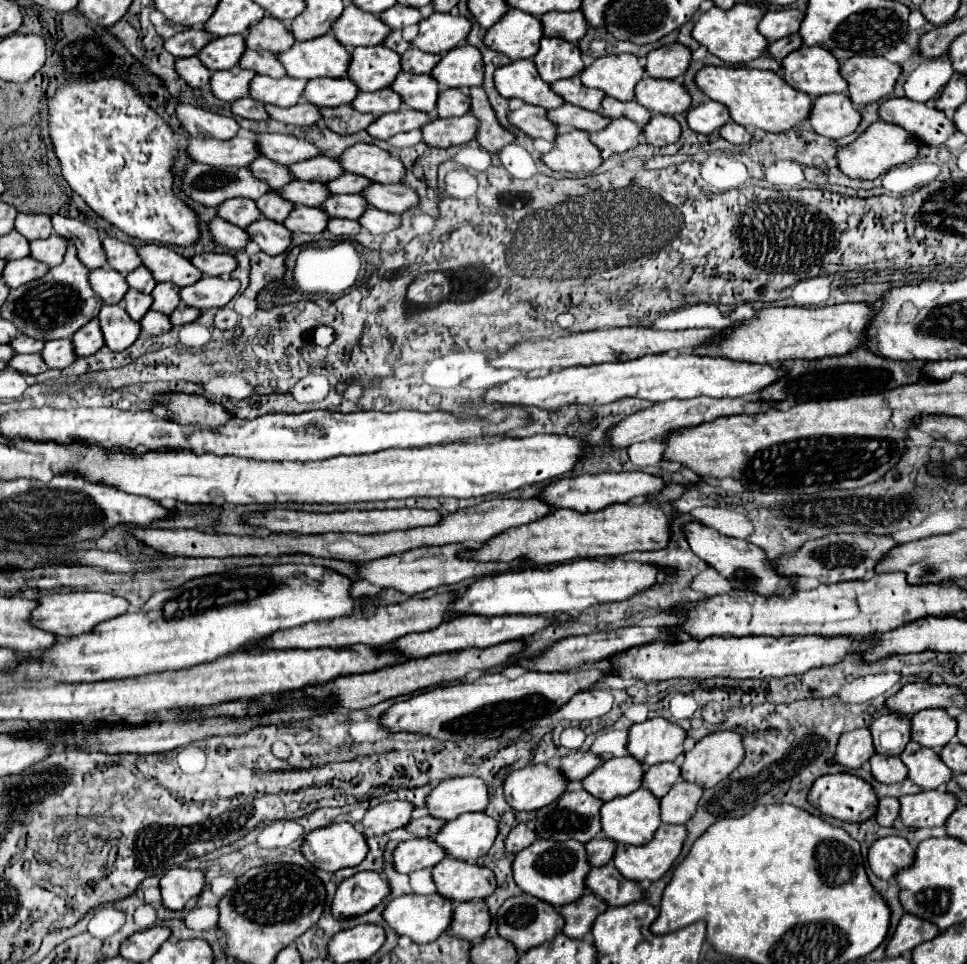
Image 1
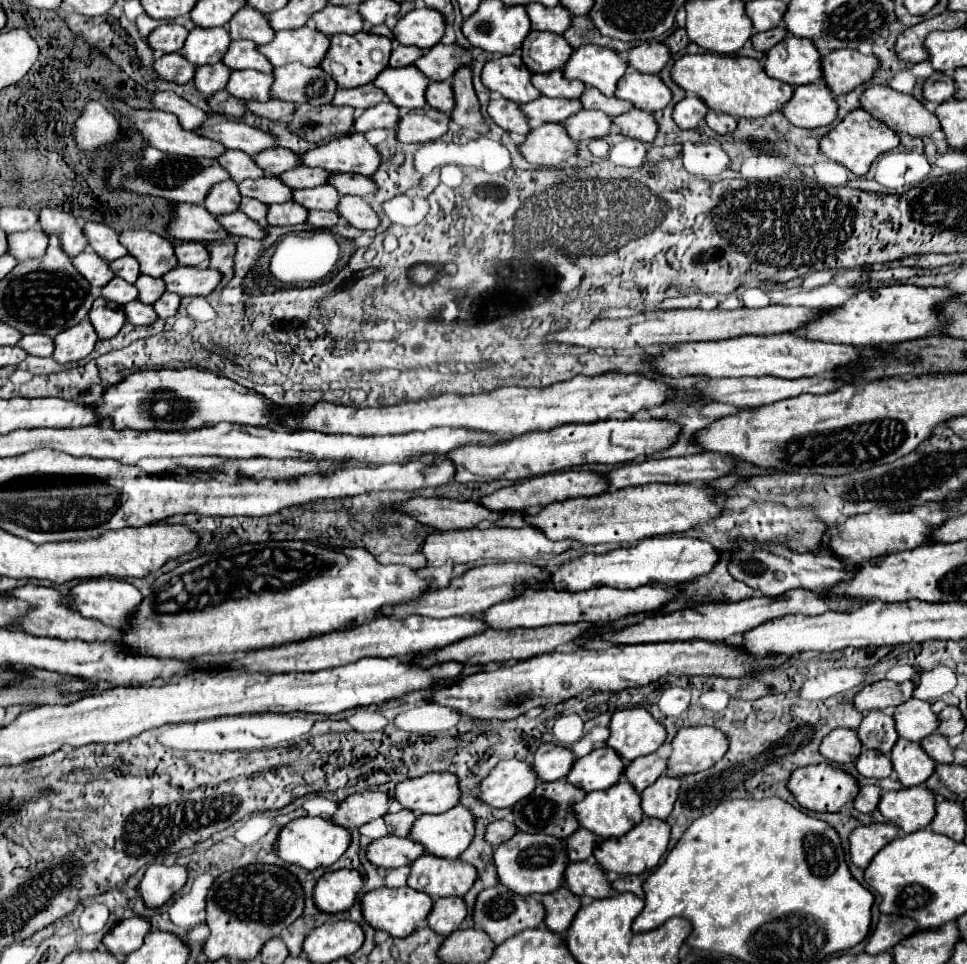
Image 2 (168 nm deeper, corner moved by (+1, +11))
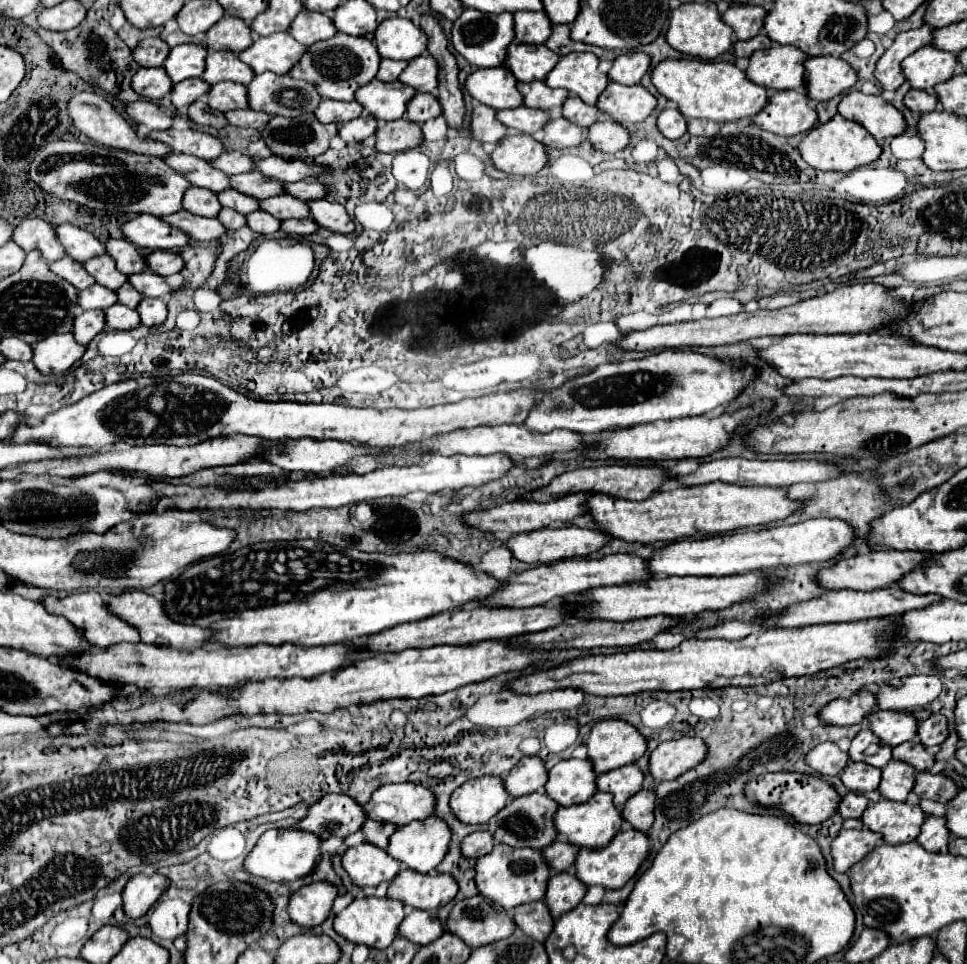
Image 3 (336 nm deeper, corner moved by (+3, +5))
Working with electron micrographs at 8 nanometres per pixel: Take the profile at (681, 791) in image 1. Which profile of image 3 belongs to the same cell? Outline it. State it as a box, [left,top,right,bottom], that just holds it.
[623,791,655,831]

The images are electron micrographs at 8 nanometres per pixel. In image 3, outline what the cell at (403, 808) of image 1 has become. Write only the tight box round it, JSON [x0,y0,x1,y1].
[295,795,367,839]

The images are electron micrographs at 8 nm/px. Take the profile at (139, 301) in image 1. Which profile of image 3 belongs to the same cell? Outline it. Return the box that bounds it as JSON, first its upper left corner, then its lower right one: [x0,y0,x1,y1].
[79,285,119,309]

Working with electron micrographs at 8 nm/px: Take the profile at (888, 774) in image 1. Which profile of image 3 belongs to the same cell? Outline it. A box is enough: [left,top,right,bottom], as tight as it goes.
[841,761,881,793]

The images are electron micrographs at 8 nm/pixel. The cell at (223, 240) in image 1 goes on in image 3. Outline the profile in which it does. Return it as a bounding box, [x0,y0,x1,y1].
[123,213,189,251]

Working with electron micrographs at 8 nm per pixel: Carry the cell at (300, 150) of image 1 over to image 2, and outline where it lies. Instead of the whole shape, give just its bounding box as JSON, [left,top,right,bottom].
[195,121,277,155]

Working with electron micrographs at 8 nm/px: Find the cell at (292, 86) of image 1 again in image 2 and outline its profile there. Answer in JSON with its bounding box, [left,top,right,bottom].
[225,69,273,101]

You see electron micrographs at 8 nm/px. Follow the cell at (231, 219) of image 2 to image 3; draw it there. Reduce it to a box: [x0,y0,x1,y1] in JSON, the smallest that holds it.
[163,211,227,241]

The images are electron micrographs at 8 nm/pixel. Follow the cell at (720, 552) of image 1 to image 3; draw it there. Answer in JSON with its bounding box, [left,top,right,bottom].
[819,551,927,591]

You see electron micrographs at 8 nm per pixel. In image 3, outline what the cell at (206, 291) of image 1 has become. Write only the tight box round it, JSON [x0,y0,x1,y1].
[129,271,181,297]

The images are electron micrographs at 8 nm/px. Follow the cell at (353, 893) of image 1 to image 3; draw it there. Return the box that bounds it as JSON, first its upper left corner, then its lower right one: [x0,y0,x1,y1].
[289,881,337,927]

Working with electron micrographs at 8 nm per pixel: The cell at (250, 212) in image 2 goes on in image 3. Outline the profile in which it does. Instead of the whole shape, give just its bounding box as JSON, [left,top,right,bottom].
[219,207,247,229]

